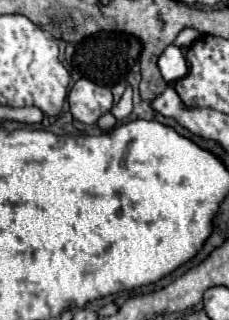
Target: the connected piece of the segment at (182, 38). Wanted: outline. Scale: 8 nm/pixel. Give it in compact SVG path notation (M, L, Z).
M183 29L183 31L177 35L175 45L177 45L179 49L187 49L193 41L197 41L197 39L199 39L199 35L201 35L201 33L197 33L195 29Z

